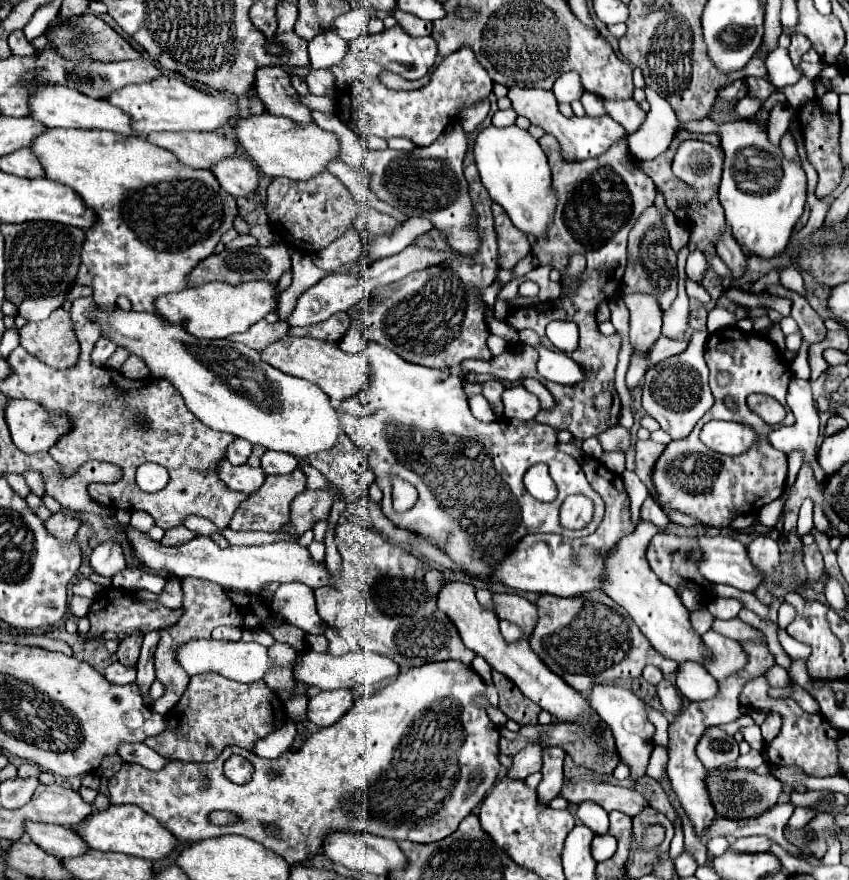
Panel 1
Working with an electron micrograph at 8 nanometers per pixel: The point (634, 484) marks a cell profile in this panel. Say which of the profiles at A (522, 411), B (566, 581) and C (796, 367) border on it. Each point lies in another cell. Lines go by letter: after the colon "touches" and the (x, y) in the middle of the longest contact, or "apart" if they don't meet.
A: apart
B: touches (629, 500)
C: apart

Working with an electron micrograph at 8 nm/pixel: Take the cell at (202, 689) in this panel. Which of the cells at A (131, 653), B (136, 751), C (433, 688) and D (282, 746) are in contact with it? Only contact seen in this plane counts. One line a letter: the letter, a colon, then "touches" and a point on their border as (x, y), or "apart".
A: apart
B: touches (156, 751)
C: touches (213, 759)
D: touches (268, 734)

